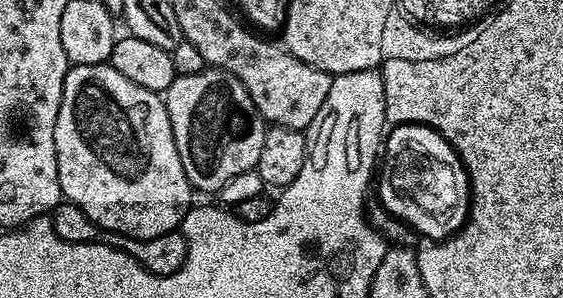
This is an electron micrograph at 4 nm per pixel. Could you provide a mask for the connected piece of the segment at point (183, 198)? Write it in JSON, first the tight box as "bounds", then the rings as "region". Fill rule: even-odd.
{"bounds":[56,63,192,239],"region":[[[109,63],[105,65],[75,65],[68,70],[64,79],[64,91],[60,99],[60,111],[56,115],[56,159],[58,160],[58,178],[62,188],[62,196],[67,201],[71,201],[88,219],[92,219],[99,227],[99,230],[108,233],[123,233],[125,237],[135,237],[136,239],[152,239],[156,235],[175,232],[185,219],[187,211],[192,207],[190,193],[192,186],[188,175],[184,171],[184,163],[180,163],[180,151],[176,151],[176,139],[172,135],[172,123],[168,119],[166,102],[161,96],[148,87],[140,87],[137,83],[132,83],[132,79],[127,79],[125,75],[120,75],[120,71],[113,69]]]}

